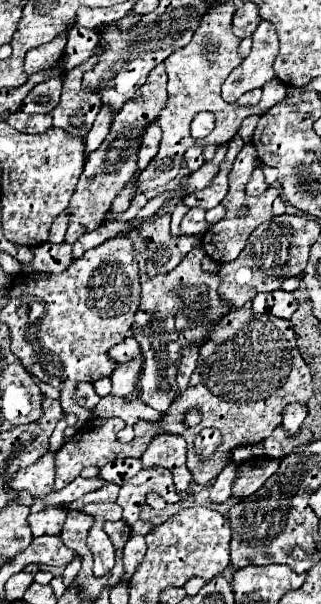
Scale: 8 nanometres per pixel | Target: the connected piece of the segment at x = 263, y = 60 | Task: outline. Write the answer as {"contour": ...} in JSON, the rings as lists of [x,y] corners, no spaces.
{"contour":[[[260,21],[252,35],[250,55],[228,75],[222,85],[222,97],[234,103],[242,93],[262,87],[274,77],[272,63],[278,57],[278,37],[270,21]]]}

